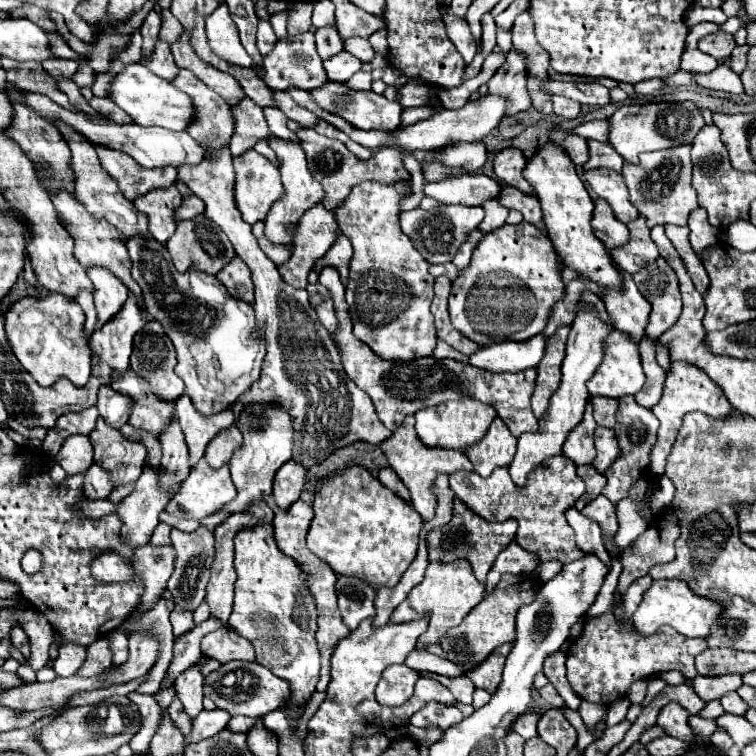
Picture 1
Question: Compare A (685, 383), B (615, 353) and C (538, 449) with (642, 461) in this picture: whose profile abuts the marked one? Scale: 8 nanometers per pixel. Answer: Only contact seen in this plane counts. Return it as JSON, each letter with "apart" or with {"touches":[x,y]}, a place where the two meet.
{"A":{"touches":[655,437]},"B":{"touches":[625,395]},"C":"apart"}

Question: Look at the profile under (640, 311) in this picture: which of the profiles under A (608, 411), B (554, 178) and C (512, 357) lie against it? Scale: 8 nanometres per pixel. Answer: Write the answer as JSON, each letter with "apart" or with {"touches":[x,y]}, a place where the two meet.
{"A":"apart","B":{"touches":[622,285]},"C":"apart"}

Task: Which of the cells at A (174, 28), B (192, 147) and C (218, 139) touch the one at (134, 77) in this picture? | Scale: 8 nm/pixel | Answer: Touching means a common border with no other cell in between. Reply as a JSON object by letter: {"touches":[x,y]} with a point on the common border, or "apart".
{"A":"apart","B":{"touches":[159,126]},"C":{"touches":[190,97]}}

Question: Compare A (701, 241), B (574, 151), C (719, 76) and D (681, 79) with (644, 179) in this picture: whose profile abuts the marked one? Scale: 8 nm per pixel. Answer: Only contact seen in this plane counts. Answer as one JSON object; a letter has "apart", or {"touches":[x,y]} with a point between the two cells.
{"A":{"touches":[690,214]},"B":"apart","C":"apart","D":"apart"}

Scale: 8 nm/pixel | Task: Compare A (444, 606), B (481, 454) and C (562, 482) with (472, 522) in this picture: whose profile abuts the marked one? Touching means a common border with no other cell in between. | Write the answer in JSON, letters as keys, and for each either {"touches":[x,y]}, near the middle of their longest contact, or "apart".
{"A":{"touches":[457,559]},"B":"apart","C":{"touches":[487,519]}}

